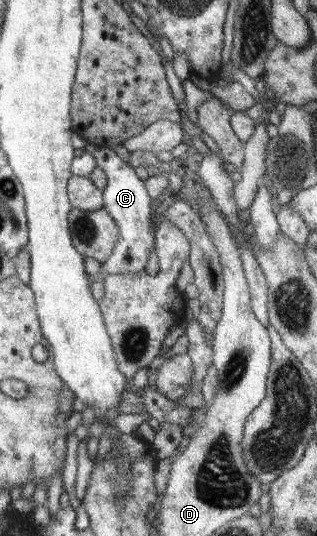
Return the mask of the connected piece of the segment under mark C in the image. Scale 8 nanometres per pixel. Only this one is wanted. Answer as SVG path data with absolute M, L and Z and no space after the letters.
M87 142L85 153L91 154L96 166L105 171L107 185L102 192L103 208L114 218L118 226L118 241L108 259L102 264L104 270L91 276L91 292L97 302L104 295L104 278L107 275L130 275L145 271L149 252L154 248L154 230L151 228L151 200L145 183L137 177L133 167L124 162L111 147L102 147Z

